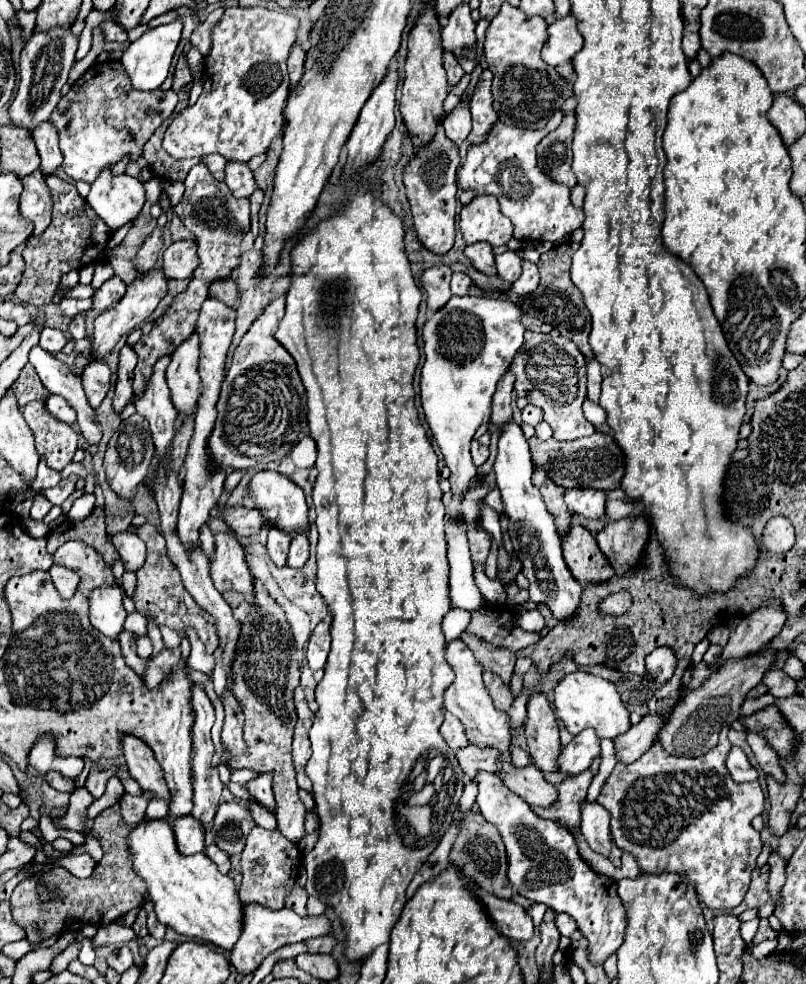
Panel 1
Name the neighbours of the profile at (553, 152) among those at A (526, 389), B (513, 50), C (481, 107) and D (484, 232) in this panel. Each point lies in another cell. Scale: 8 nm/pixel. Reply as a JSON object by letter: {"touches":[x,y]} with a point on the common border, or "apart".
{"A":"apart","B":{"touches":[565,102]},"C":"apart","D":"apart"}

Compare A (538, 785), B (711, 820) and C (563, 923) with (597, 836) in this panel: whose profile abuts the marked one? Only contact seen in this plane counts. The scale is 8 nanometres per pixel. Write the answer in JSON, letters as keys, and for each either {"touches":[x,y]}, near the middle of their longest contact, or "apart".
{"A":"apart","B":{"touches":[609,820]},"C":"apart"}

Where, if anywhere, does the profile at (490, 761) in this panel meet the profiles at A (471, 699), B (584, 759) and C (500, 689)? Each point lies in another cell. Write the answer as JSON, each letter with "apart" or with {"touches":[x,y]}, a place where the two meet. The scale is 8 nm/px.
{"A":{"touches":[484,748]},"B":"apart","C":"apart"}

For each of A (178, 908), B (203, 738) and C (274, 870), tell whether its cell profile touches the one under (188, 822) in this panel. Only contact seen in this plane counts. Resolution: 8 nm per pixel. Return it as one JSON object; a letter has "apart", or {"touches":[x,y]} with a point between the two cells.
{"A":{"touches":[177,846]},"B":{"touches":[199,823]},"C":"apart"}

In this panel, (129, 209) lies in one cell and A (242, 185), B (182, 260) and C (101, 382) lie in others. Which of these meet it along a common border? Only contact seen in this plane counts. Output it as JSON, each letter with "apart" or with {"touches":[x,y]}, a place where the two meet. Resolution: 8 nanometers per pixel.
{"A":"apart","B":"apart","C":"apart"}

